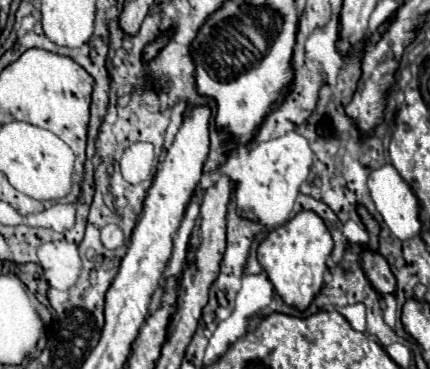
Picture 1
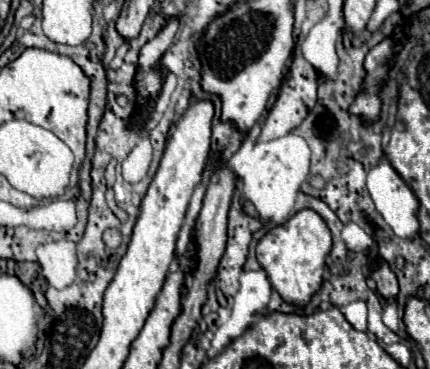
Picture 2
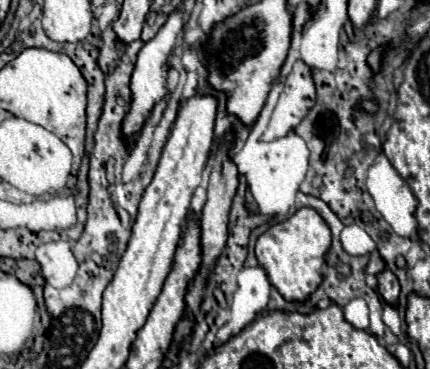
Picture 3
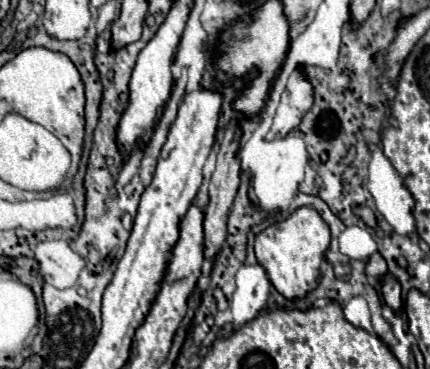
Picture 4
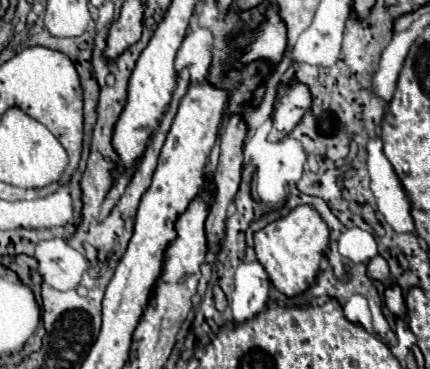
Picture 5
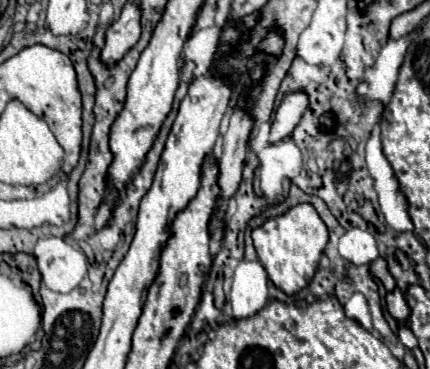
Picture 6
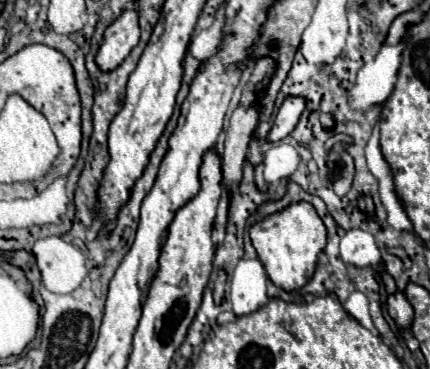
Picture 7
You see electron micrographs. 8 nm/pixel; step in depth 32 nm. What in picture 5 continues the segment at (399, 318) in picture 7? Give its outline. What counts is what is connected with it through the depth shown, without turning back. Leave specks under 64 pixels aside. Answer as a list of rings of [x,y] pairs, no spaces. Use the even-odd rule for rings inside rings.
[[[392,284],[392,288],[386,288],[384,300],[386,300],[388,310],[390,310],[396,318],[404,318],[404,316],[406,316],[406,304],[404,304],[402,290],[400,290],[398,284]]]

